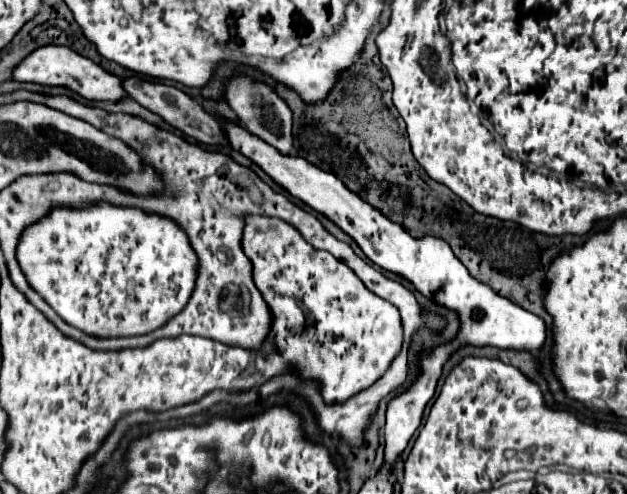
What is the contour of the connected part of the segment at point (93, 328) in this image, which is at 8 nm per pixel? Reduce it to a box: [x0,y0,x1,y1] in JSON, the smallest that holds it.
[17,200,199,338]

